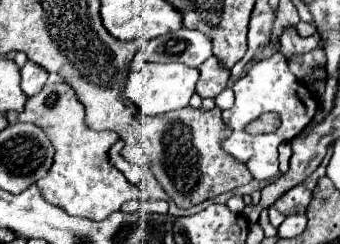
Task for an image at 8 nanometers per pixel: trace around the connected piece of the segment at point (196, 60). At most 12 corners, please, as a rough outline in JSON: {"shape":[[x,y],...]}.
{"shape":[[180,28],[152,38],[136,62],[180,62],[198,68],[212,56],[212,42]]}

